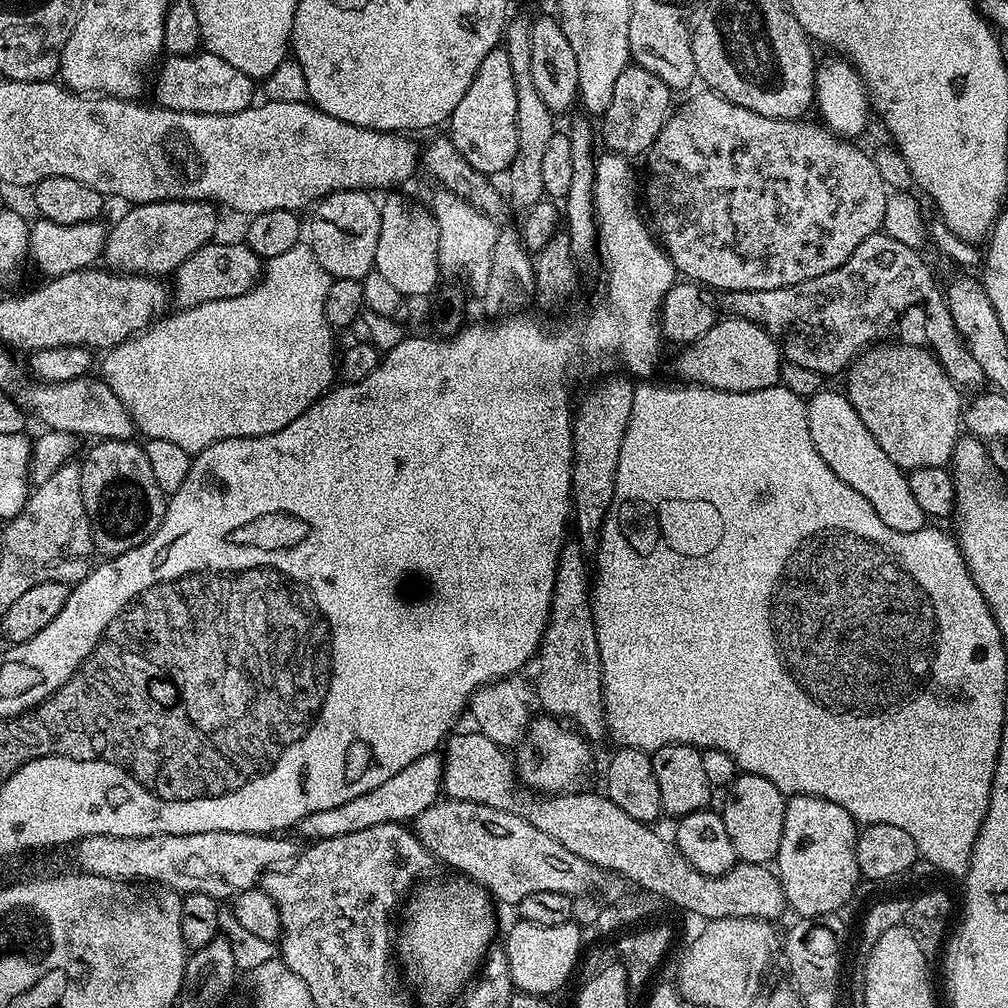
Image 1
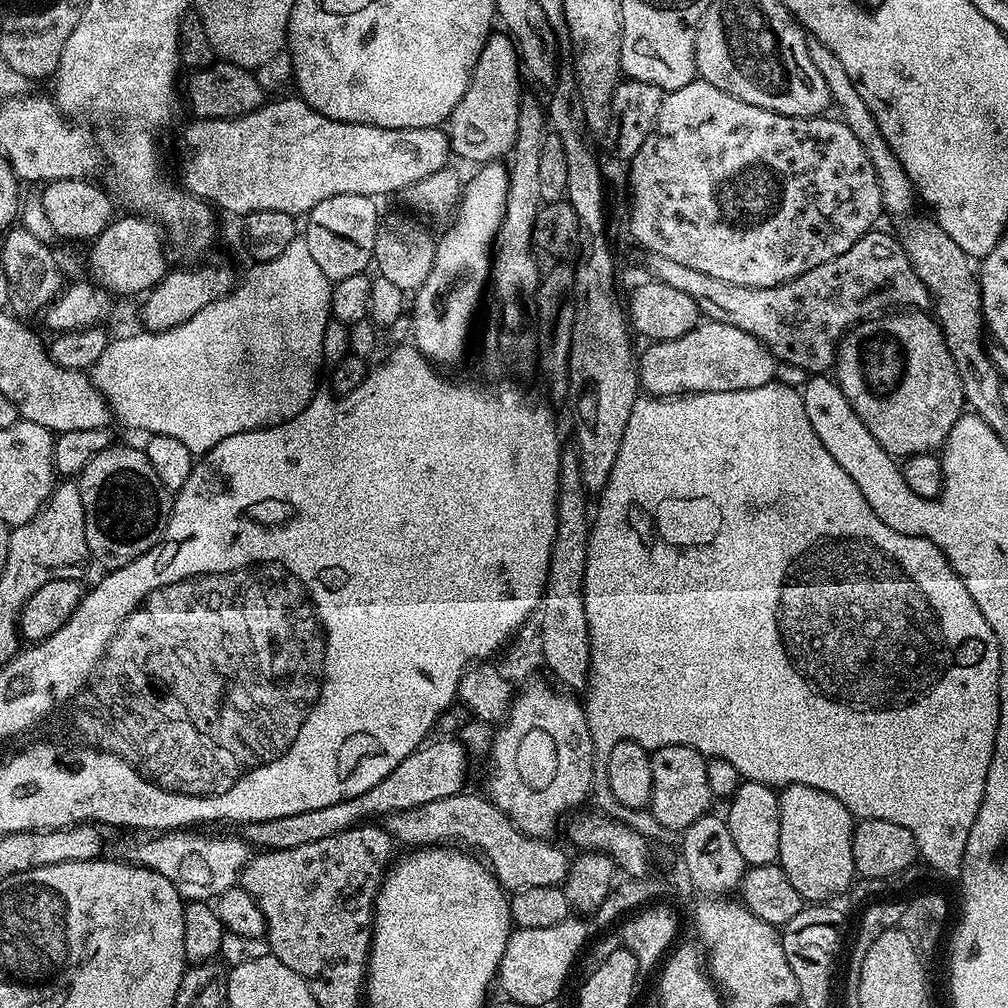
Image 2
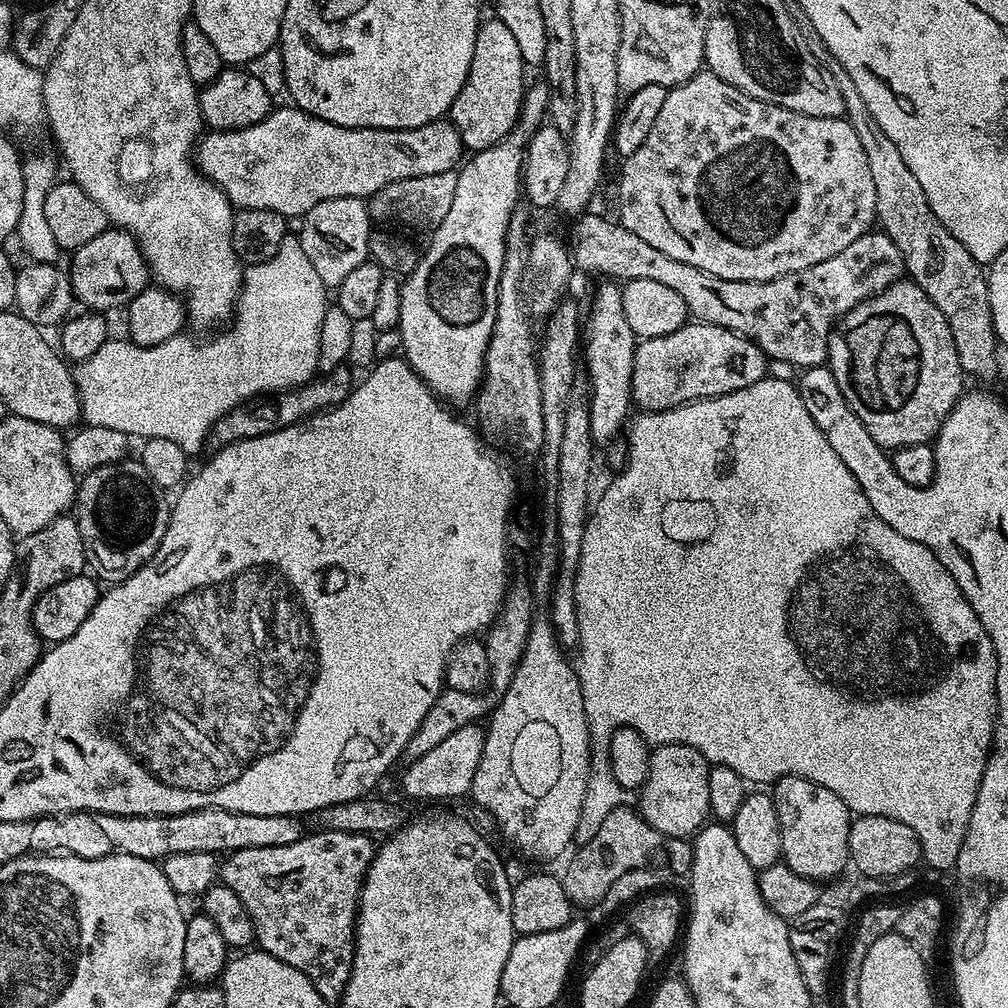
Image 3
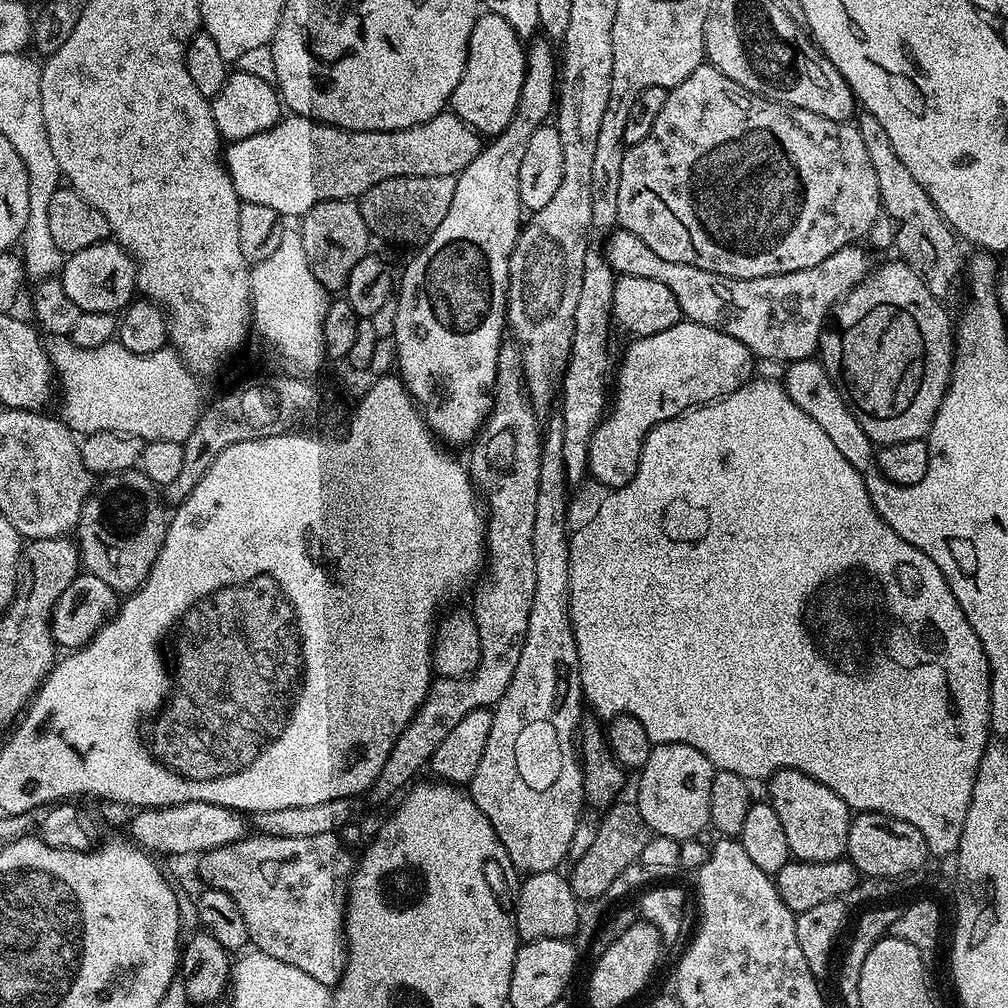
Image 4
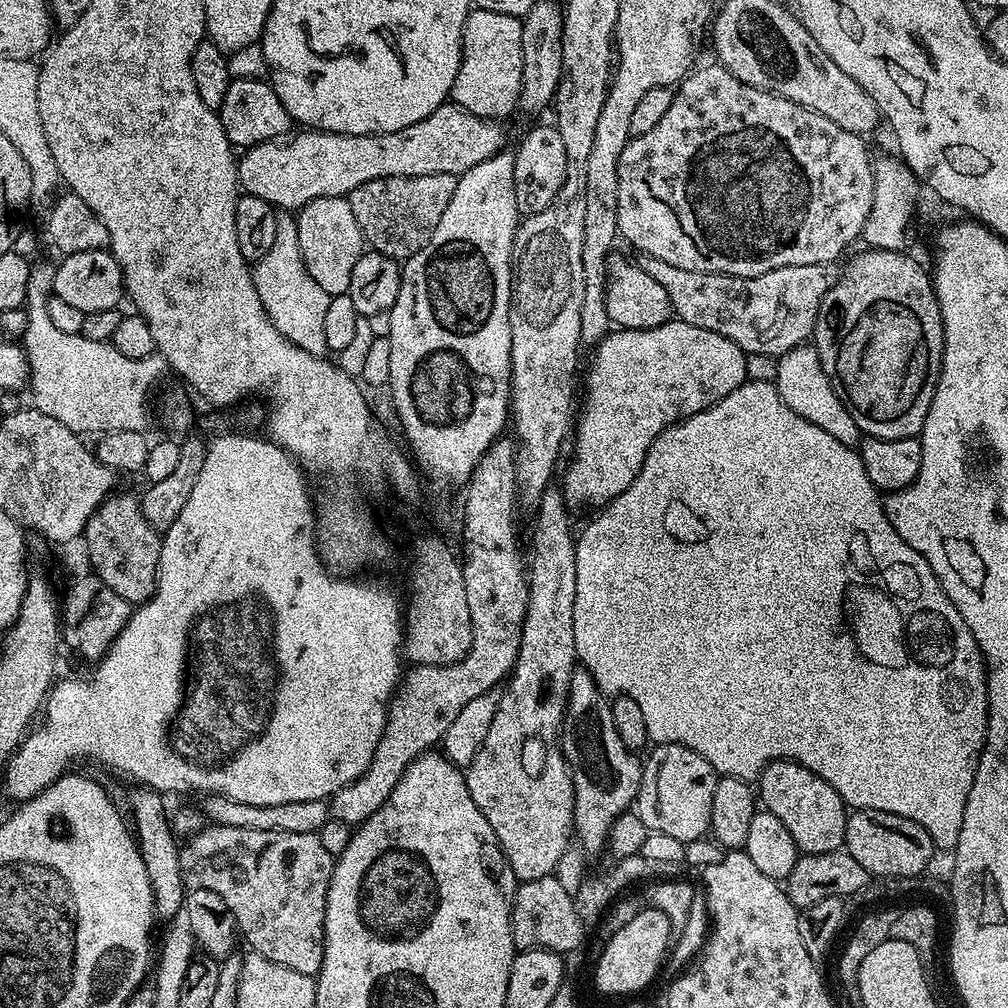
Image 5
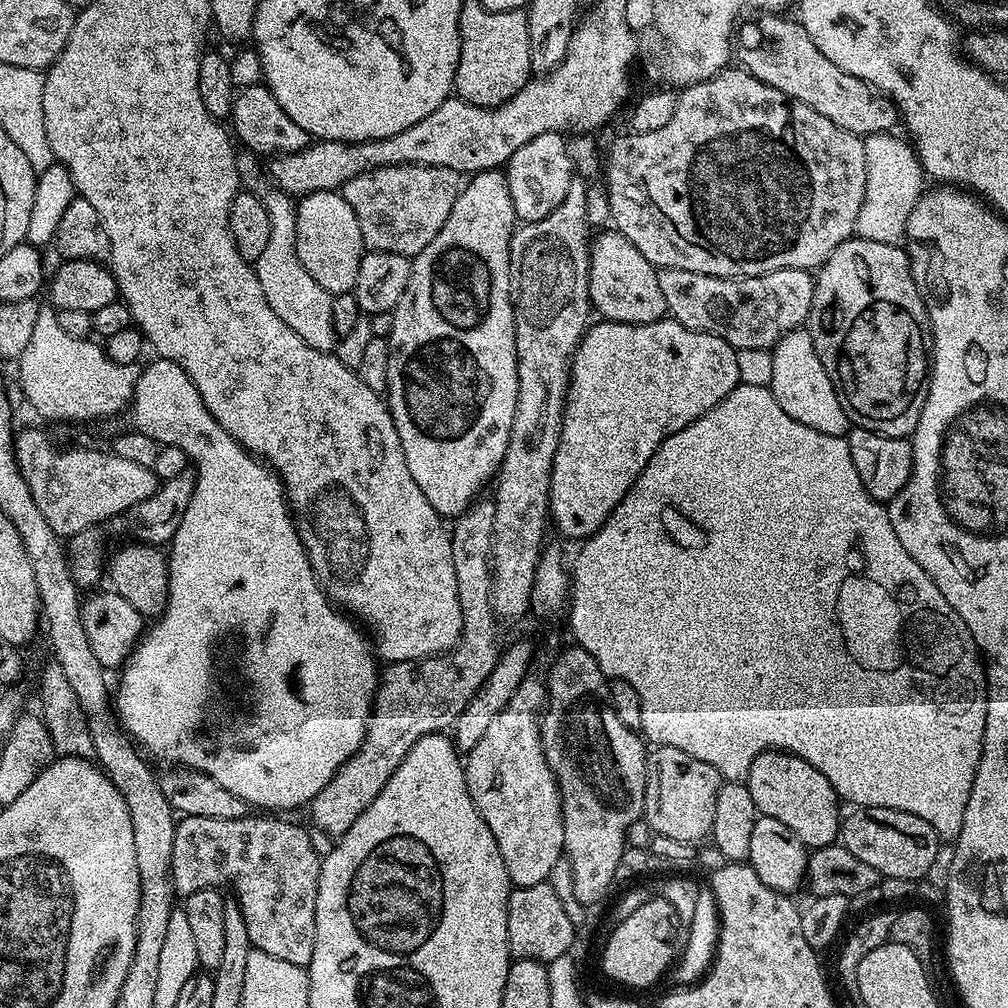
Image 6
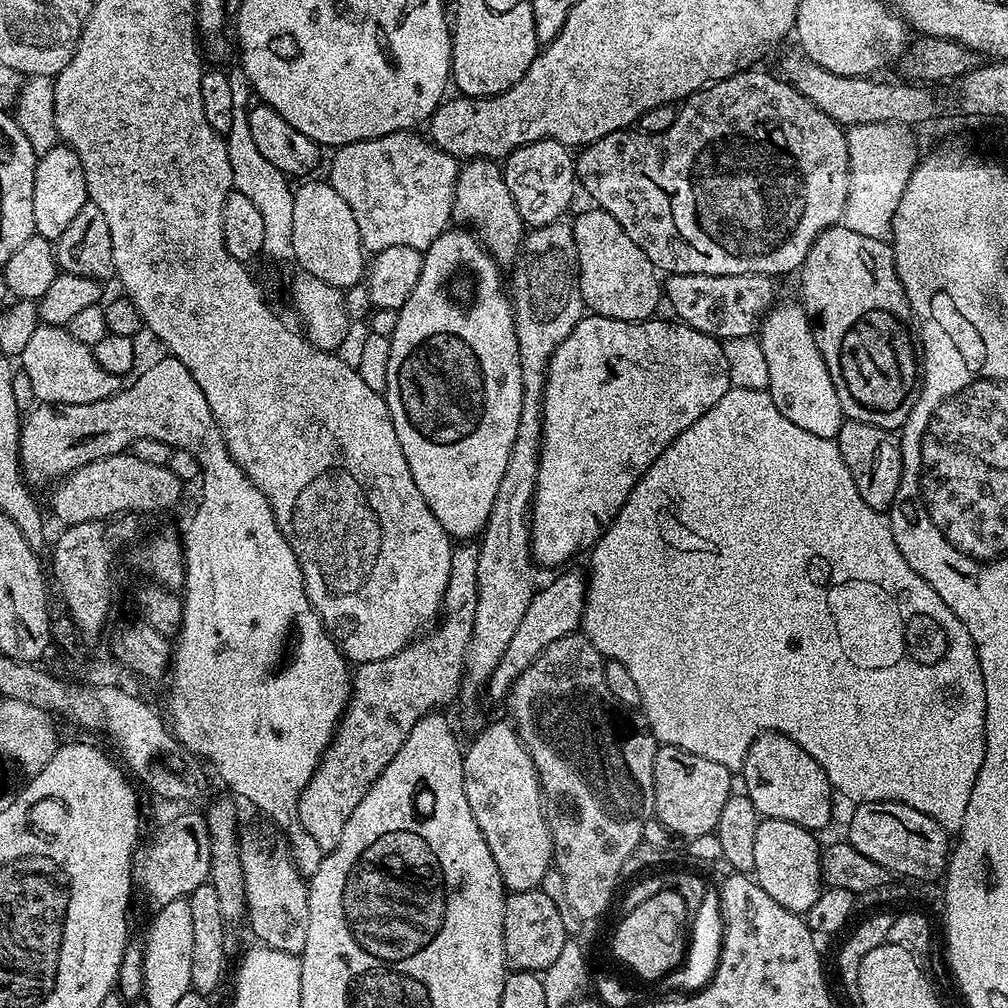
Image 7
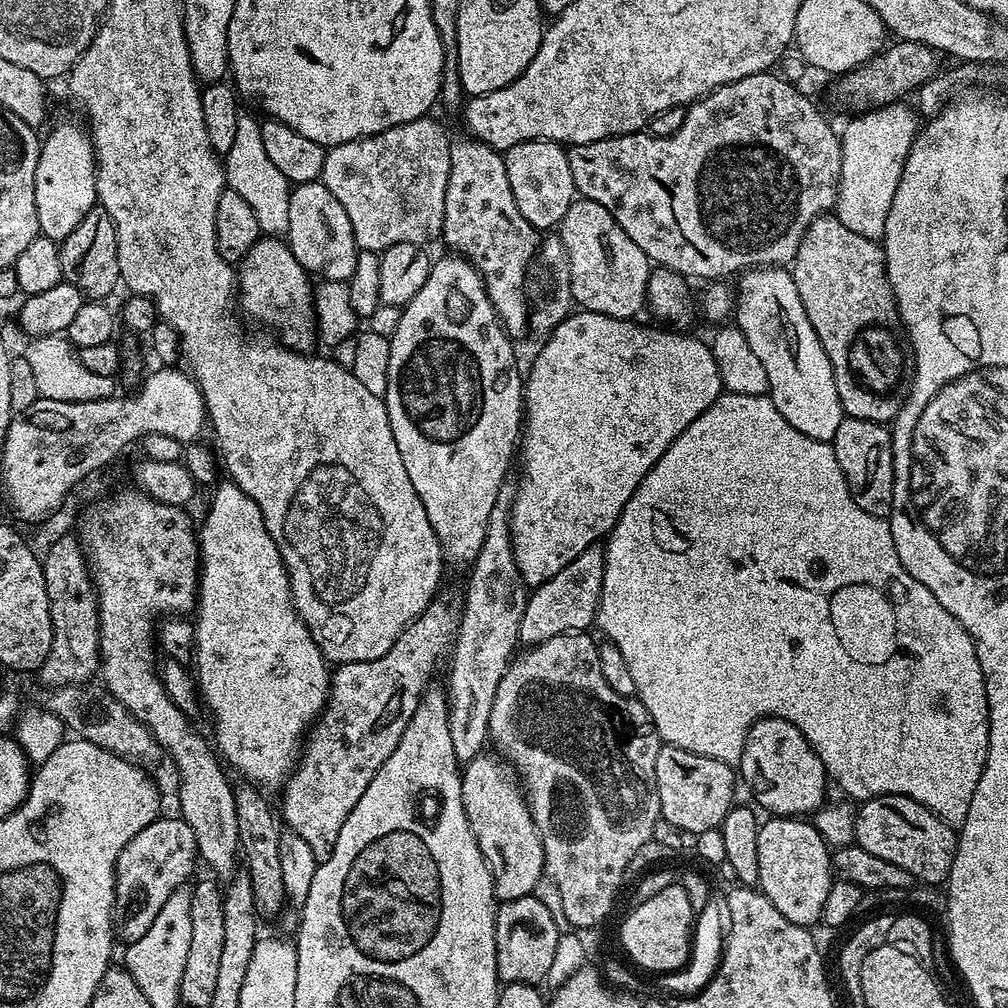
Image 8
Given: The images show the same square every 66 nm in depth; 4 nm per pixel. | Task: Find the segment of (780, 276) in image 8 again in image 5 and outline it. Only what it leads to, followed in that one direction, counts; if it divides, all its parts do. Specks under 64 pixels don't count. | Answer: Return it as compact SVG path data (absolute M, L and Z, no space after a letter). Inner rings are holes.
M801 346L790 350L784 356L779 357L775 386L783 395L786 406L794 410L794 414L802 414L814 426L822 426L826 434L831 434L843 445L855 447L861 439L860 428L850 417L850 412L841 404L841 400L832 387L832 379L822 370L820 355L815 347Z

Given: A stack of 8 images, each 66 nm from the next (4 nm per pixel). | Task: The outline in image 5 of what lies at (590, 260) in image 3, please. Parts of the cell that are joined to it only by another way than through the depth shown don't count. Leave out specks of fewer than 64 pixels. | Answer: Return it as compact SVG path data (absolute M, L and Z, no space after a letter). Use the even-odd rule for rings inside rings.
M641 255L638 263L666 290L666 298L670 298L672 311L679 319L730 338L746 354L775 358L801 347L807 341L804 339L815 333L820 303L837 277L826 264L782 266L757 276L727 276L721 272L682 270L653 256Z

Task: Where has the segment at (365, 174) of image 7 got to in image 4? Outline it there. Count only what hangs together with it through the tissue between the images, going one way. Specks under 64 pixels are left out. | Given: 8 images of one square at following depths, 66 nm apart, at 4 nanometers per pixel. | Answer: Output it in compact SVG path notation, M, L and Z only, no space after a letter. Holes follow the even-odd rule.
M403 176L390 178L386 182L378 182L378 186L370 186L358 198L362 222L366 222L369 233L388 244L416 244L423 246L438 230L442 218L446 218L446 210L450 210L450 202L454 199L455 176Z

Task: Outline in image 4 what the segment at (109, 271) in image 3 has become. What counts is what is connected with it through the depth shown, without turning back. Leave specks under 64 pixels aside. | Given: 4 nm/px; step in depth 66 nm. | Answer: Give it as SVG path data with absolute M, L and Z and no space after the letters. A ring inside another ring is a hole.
M112 238L71 253L58 279L62 282L62 290L66 290L66 295L82 312L119 313L132 303L138 292L135 263L128 251Z

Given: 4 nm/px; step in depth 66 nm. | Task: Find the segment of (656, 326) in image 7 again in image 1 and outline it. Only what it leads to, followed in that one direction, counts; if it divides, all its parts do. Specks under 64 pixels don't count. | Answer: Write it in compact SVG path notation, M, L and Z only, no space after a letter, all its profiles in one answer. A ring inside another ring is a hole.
M729 315L727 318L717 319L715 326L706 330L702 338L698 338L692 344L683 345L677 352L680 353L676 356L676 372L684 382L723 392L753 392L775 388L780 384L782 353L776 337L771 336L761 324L755 324L741 316Z

